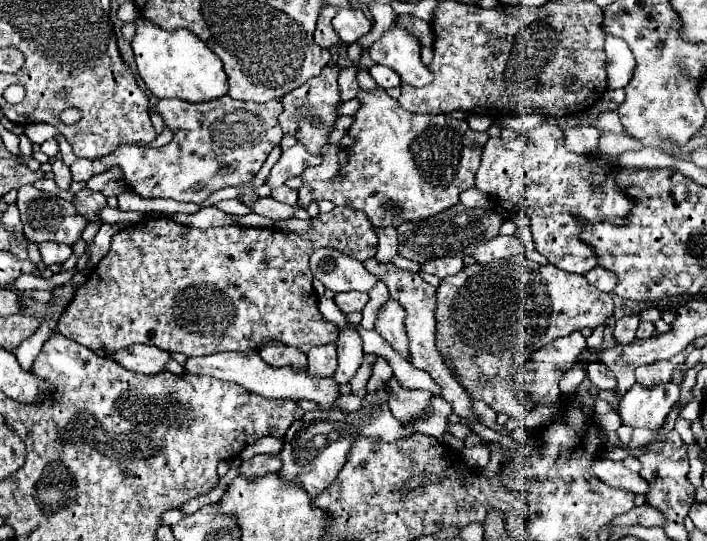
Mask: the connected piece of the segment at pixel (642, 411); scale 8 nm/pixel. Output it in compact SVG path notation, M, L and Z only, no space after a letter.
M634 384L632 390L620 400L620 418L624 426L656 430L664 424L670 408L680 398L680 386L660 384L656 388L644 388Z

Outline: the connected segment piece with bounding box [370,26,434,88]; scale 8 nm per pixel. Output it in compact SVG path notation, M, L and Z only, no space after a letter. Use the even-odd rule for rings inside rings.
M394 26L376 44L372 44L370 58L376 64L384 64L394 72L398 72L402 82L414 88L426 86L434 80L428 66L424 66L420 60L418 40L402 28Z

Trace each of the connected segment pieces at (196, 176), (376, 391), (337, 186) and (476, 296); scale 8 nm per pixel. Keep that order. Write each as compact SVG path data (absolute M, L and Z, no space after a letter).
M222 96L222 98L210 100L210 102L202 102L202 104L192 104L192 102L188 104L184 100L160 100L154 106L154 112L160 114L164 118L164 124L172 130L172 140L166 146L160 146L160 148L122 146L120 150L116 150L116 154L110 154L108 158L100 158L100 160L78 158L70 166L72 180L74 182L88 180L96 174L102 174L104 170L110 170L114 164L120 164L124 170L126 182L144 198L172 198L178 202L200 204L216 190L222 190L228 186L238 186L248 192L244 198L240 198L240 202L244 202L248 206L252 200L256 200L256 196L252 194L252 188L250 188L250 180L262 168L268 154L280 144L280 140L284 136L284 132L280 130L280 124L278 124L278 116L282 114L280 100L270 100L266 104L242 102L242 100L234 100L230 96Z
M378 356L372 370L372 378L368 382L368 394L364 398L364 406L358 412L324 414L322 410L314 410L314 412L306 412L302 420L296 420L284 436L284 446L280 452L280 460L282 460L280 478L298 484L310 498L316 498L336 480L336 474L342 470L346 462L346 454L358 436L384 438L386 442L392 442L414 434L402 422L396 422L396 418L392 418L392 412L386 406L390 376L392 376L392 368L388 366L388 362L384 362L384 358Z
M382 88L368 94L360 90L358 94L362 108L354 116L354 124L348 134L356 138L356 146L348 148L350 162L340 168L344 174L342 180L326 180L326 182L304 182L300 188L300 208L308 208L312 200L330 200L336 206L348 206L354 210L362 210L368 220L376 226L400 226L406 220L420 220L458 202L460 192L470 190L474 186L476 170L480 168L480 154L488 140L486 132L474 132L466 120L454 120L446 114L424 116L412 114L404 110L398 100L390 98Z
M510 256L506 260L466 266L460 274L442 280L436 290L436 348L440 350L442 358L446 358L448 366L458 374L460 384L472 398L486 402L496 412L524 420L534 410L534 406L512 382L516 372L526 366L532 352L586 326L596 328L606 318L610 318L612 312L612 296L588 284L580 274L568 274L552 264L538 266L534 270L530 258Z

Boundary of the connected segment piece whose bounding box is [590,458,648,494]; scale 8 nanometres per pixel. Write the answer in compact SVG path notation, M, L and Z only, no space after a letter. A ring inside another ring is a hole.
M596 460L590 466L590 476L598 478L600 482L612 486L612 488L620 488L620 490L630 490L632 494L644 494L644 490L648 490L648 482L644 482L636 472L630 472L624 468L622 462L614 462L614 460Z

